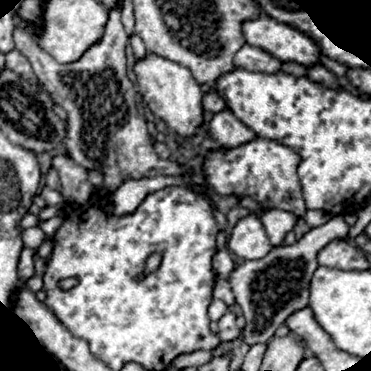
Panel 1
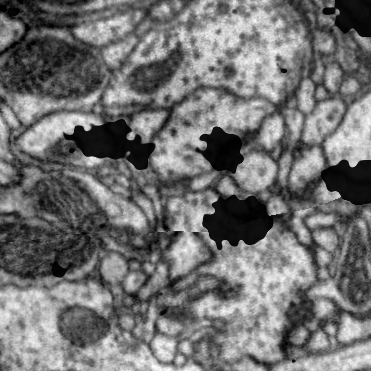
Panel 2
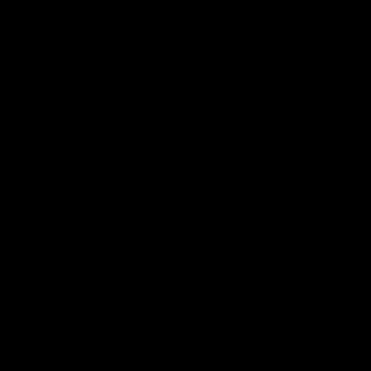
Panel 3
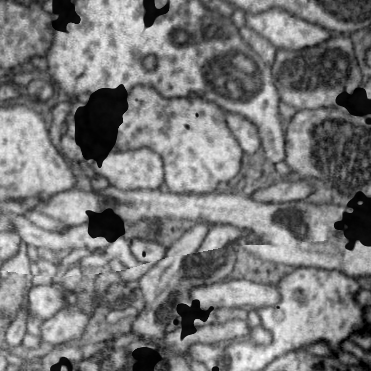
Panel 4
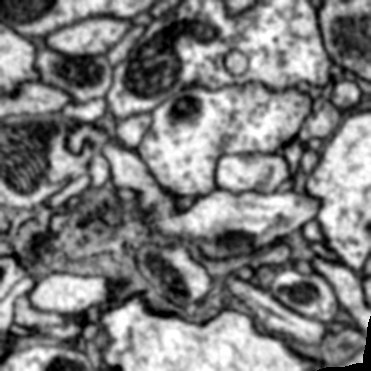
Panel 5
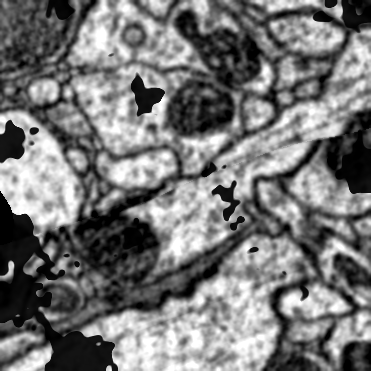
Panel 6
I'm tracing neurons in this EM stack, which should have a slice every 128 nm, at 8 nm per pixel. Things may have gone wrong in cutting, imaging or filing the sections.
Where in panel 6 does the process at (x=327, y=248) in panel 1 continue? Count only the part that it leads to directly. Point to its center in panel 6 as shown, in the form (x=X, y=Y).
(x=77, y=158)

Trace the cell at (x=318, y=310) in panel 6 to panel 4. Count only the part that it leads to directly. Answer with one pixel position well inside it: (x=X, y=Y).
(x=241, y=293)

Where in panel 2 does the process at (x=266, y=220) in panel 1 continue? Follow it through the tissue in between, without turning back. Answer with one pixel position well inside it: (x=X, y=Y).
(x=272, y=133)

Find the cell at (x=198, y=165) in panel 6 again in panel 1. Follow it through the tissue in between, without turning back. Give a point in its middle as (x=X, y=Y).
(x=265, y=170)

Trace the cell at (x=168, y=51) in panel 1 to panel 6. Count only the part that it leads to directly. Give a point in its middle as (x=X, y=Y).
(x=292, y=69)

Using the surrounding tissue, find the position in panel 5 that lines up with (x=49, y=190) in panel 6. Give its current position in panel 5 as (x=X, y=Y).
(x=337, y=197)

